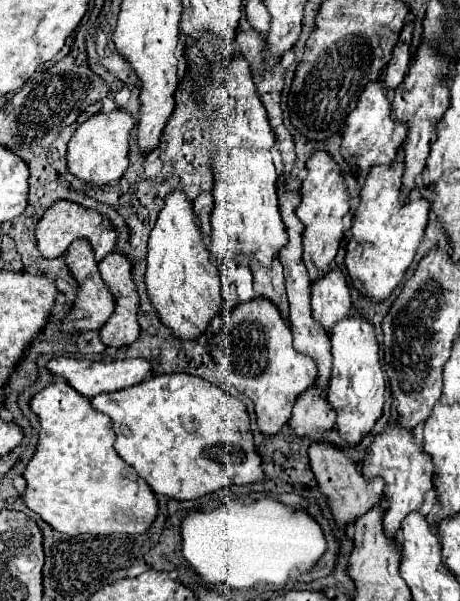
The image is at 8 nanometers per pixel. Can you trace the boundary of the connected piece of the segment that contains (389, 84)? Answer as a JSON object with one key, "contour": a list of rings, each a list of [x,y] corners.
{"contour":[[[407,23],[399,35],[399,41],[393,47],[393,57],[387,63],[387,71],[383,75],[383,83],[387,91],[393,91],[405,77],[407,67],[409,67],[409,43],[413,35],[413,23]]]}

